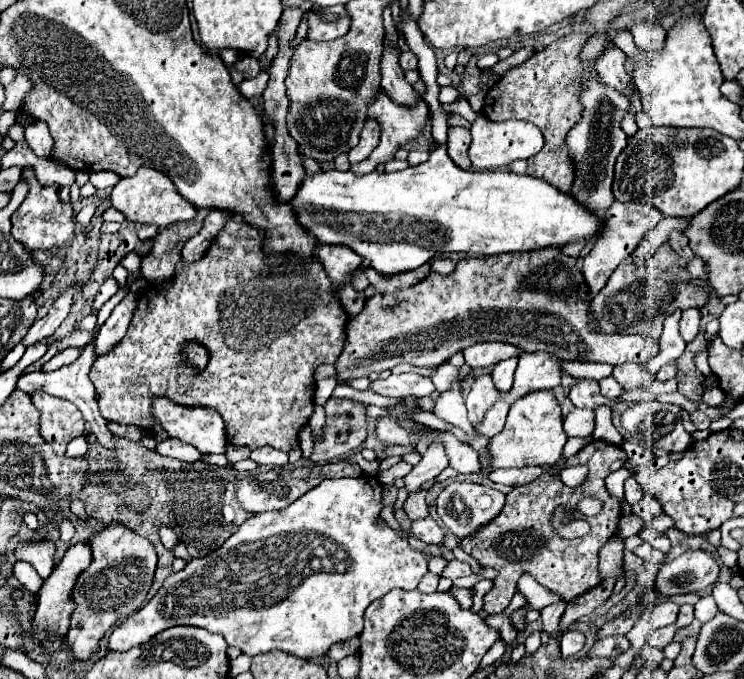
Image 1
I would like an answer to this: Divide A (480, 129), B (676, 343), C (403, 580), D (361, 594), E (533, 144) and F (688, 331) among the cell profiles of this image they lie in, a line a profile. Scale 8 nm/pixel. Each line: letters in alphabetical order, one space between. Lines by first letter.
A E
B
C D
F

